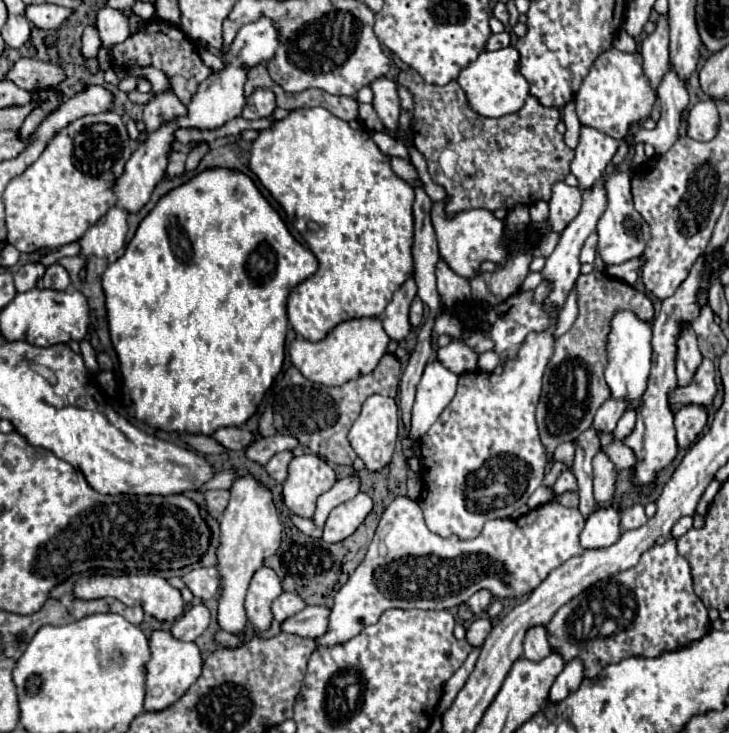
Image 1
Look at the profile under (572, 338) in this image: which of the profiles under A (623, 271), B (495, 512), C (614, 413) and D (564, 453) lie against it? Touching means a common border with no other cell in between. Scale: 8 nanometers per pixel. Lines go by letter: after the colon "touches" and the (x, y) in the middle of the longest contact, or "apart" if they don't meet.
A: touches (617, 279)
B: touches (539, 399)
C: touches (598, 409)
D: touches (560, 444)

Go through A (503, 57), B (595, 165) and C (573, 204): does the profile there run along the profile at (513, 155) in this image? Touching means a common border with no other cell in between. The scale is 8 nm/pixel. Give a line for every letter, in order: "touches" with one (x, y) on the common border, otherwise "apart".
A: touches (483, 115)
B: touches (572, 160)
C: touches (551, 189)

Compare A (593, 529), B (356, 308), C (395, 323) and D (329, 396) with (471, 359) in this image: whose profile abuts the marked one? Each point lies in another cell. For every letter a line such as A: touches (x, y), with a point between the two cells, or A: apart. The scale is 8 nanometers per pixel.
A: apart
B: apart
C: apart
D: apart

